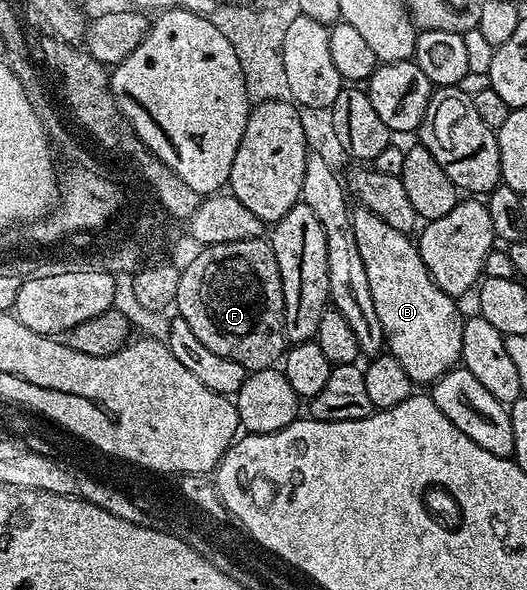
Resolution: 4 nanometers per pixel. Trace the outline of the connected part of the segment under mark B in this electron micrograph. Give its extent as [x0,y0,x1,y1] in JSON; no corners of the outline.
[351,206,465,386]

